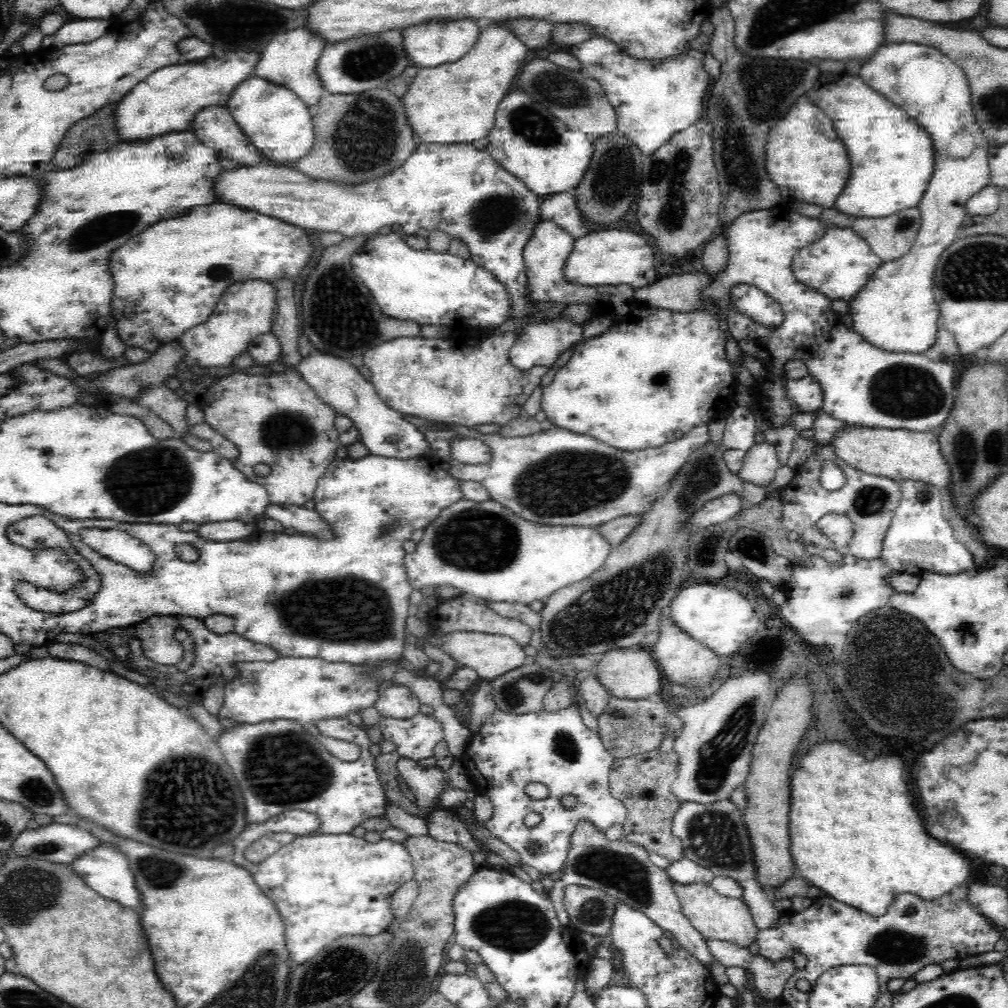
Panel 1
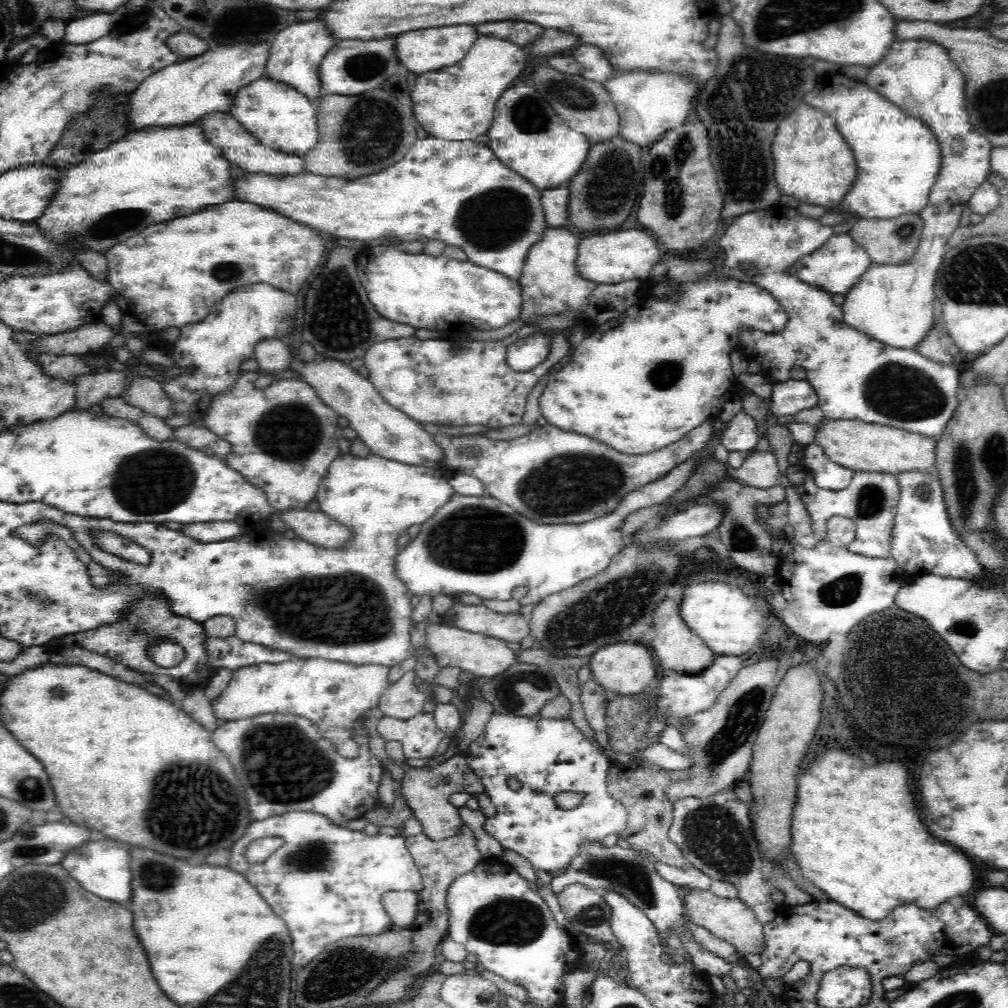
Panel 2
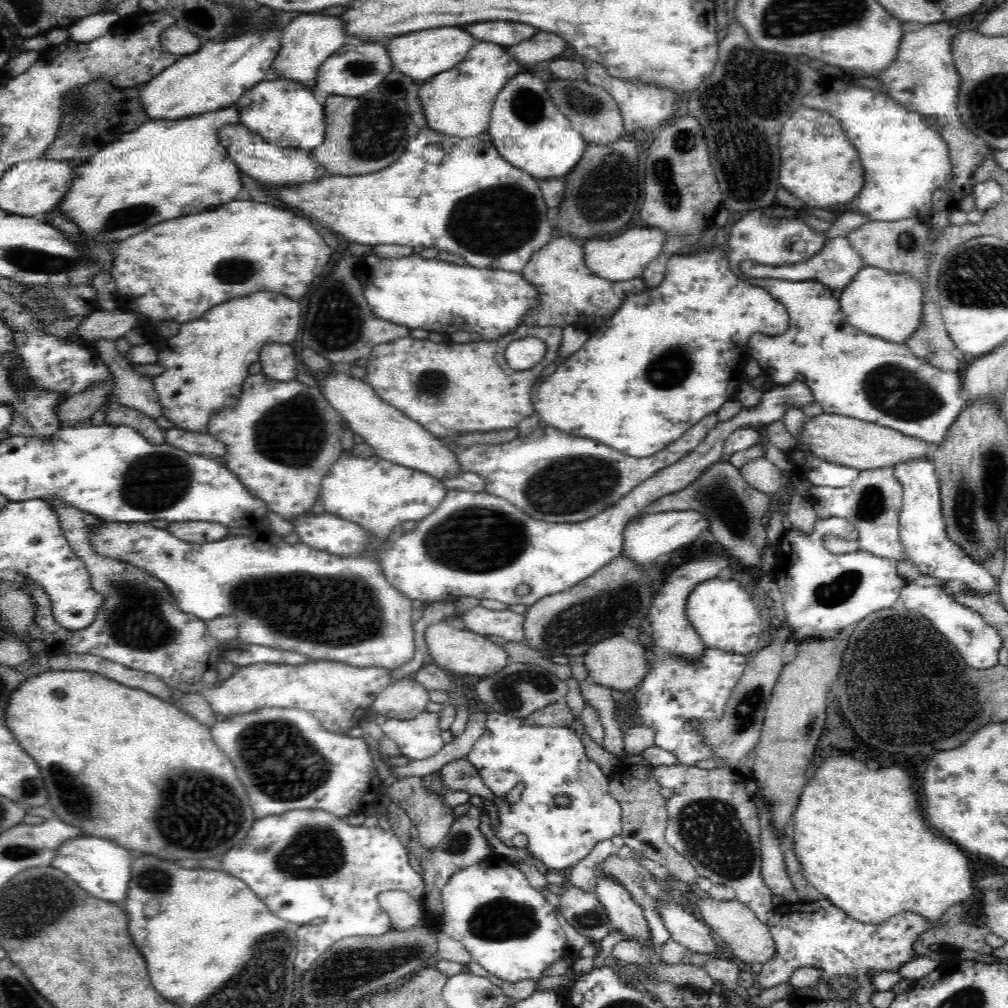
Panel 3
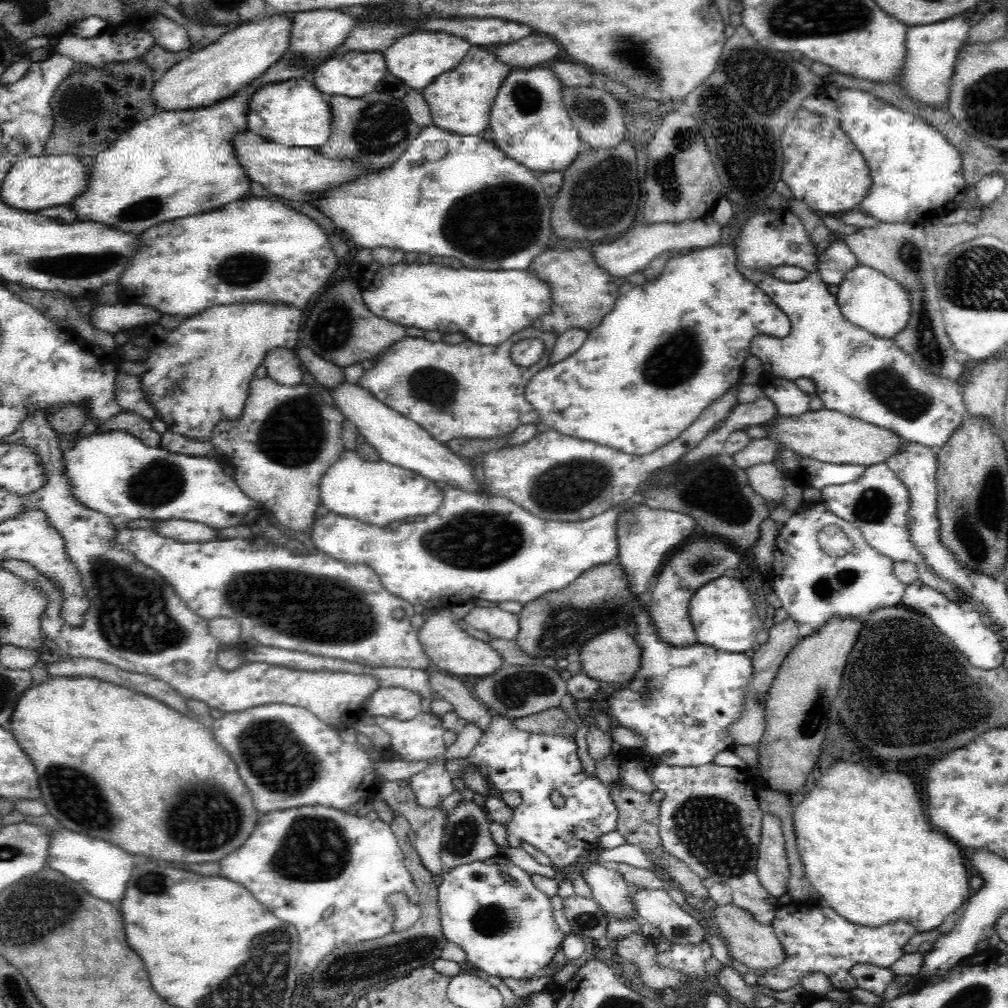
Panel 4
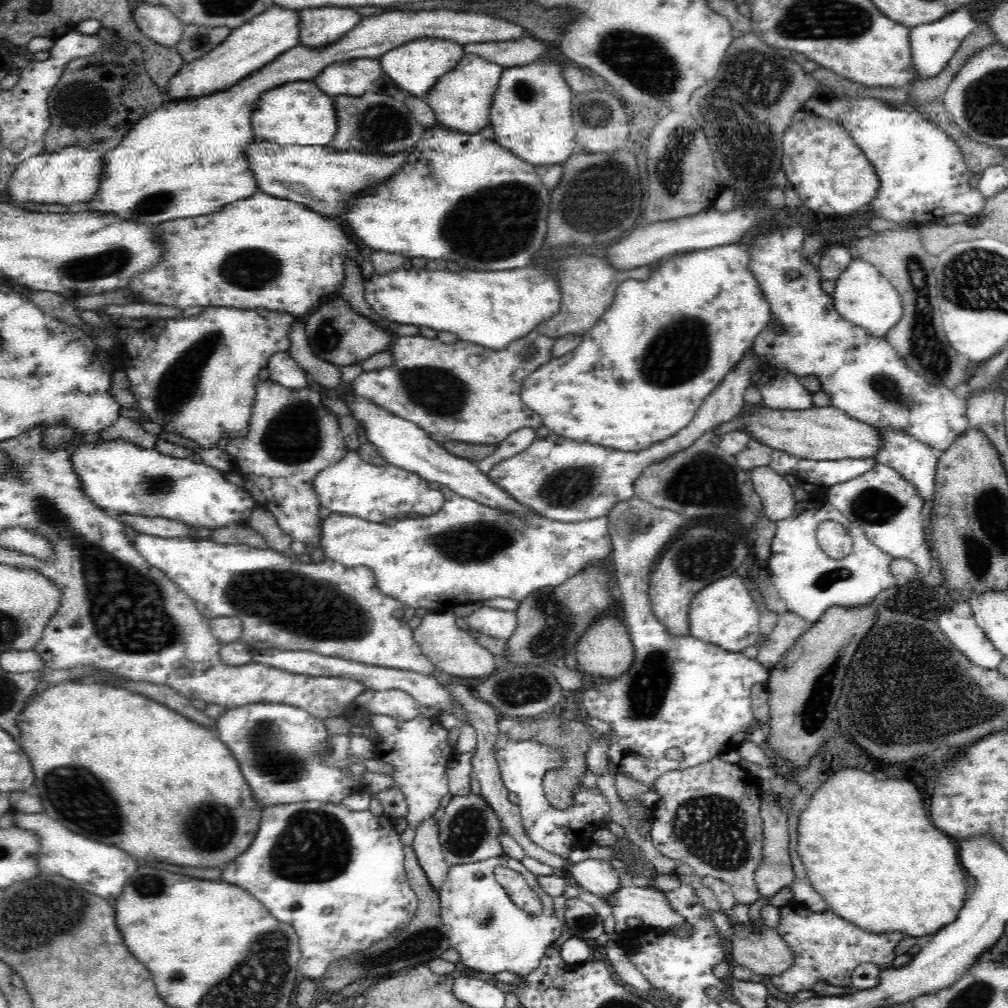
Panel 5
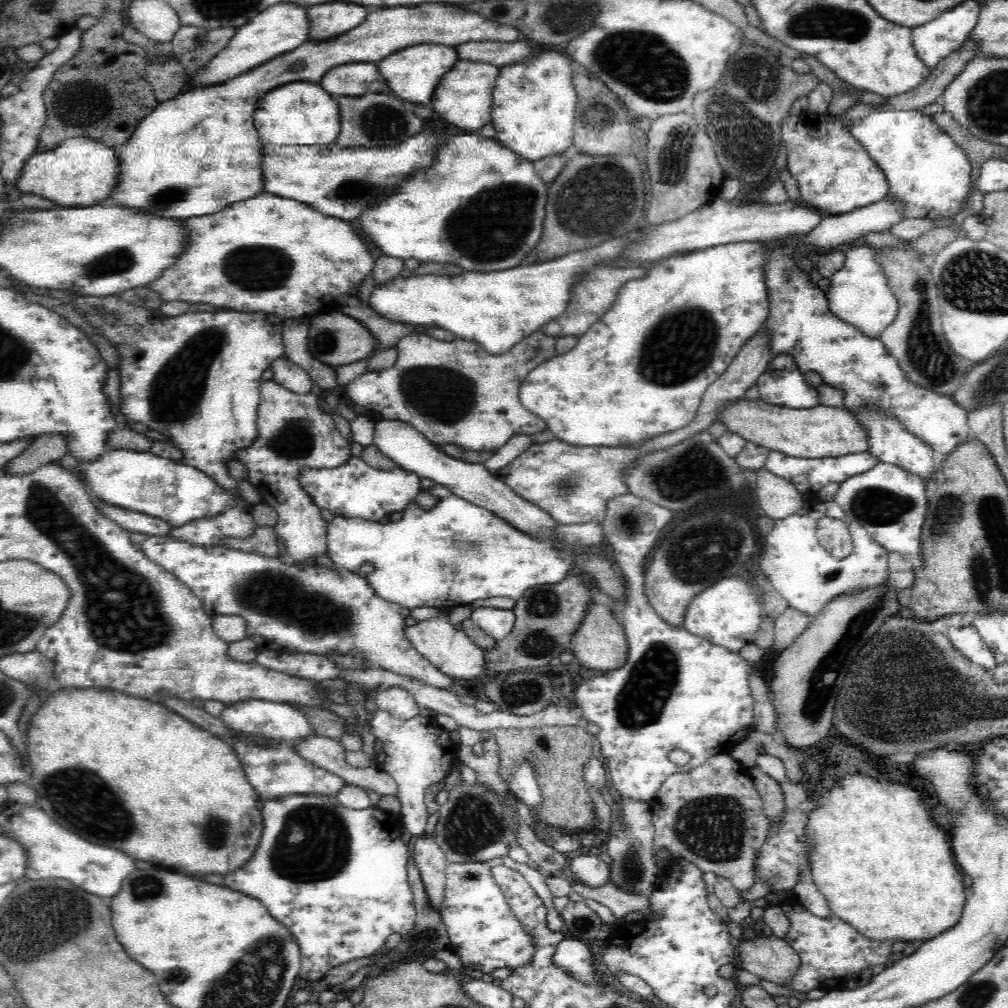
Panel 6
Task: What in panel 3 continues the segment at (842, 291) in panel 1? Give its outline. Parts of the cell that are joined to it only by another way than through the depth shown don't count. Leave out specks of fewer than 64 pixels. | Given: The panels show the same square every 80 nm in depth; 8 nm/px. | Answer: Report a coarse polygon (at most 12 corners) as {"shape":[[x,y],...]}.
{"shape":[[846,237],[829,241],[810,260],[764,266],[750,260],[751,277],[817,281],[846,287],[862,259]]}

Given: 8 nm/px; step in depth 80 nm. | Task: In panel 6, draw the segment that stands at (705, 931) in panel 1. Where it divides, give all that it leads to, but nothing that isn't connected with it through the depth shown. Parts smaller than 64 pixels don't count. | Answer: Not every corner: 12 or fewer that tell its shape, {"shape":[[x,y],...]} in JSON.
{"shape":[[780,938],[746,940],[744,970],[778,986],[799,972]]}

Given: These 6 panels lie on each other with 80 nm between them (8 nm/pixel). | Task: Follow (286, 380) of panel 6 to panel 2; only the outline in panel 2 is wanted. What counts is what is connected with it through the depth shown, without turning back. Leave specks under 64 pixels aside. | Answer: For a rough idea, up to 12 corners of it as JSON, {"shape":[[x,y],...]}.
{"shape":[[261,340],[254,356],[259,373],[286,374],[293,363],[284,340]]}

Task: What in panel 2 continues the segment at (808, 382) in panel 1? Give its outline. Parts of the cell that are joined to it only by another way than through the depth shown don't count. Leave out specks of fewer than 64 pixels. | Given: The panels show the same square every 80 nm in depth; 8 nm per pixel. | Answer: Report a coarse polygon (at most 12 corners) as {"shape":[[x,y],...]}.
{"shape":[[805,380],[774,382],[768,415],[788,416],[816,406]]}

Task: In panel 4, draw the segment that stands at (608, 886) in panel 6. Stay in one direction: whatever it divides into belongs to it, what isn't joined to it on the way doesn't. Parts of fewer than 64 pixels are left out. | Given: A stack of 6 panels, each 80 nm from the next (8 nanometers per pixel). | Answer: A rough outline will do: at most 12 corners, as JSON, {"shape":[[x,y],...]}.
{"shape":[[632,887],[638,919],[670,943],[696,945],[702,926],[661,890]]}

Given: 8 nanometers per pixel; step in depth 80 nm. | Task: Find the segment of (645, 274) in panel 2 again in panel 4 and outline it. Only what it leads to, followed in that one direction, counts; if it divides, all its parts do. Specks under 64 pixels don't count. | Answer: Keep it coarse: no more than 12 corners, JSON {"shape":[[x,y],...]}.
{"shape":[[712,215],[634,226],[592,248],[608,275],[625,278],[676,248],[721,244]]}

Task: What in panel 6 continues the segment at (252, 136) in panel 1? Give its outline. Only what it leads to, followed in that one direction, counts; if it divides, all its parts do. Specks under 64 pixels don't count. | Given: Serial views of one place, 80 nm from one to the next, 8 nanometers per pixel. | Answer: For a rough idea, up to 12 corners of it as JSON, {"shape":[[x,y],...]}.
{"shape":[[287,83],[258,100],[263,144],[328,145],[339,104],[319,84]]}

